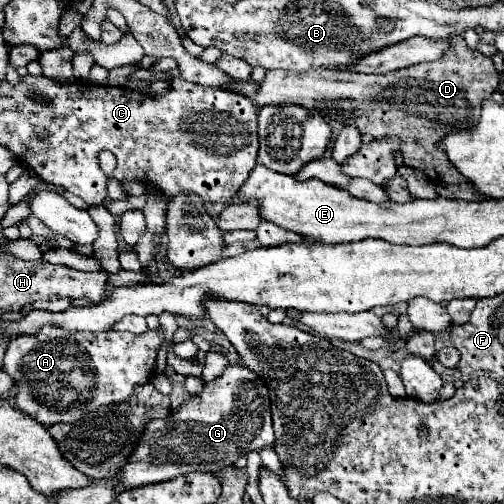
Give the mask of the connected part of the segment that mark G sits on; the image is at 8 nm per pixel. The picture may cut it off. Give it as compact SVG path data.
M236 363L228 365L214 381L208 381L200 393L184 399L170 417L148 421L134 453L116 473L116 479L122 489L132 489L196 471L216 473L220 467L234 465L248 451L258 451L272 443L268 387L252 369Z

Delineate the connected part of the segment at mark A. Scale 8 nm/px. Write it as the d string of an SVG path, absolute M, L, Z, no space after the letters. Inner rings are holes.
M44 325L34 337L14 337L14 341L8 343L2 371L14 377L14 385L16 385L14 401L22 413L30 415L44 427L56 423L74 423L86 417L86 413L100 409L102 405L126 401L134 393L136 385L148 383L154 375L156 353L166 341L164 337L166 335L162 327L134 335L126 331L100 331L100 333L66 331L66 329L58 329L56 325Z

